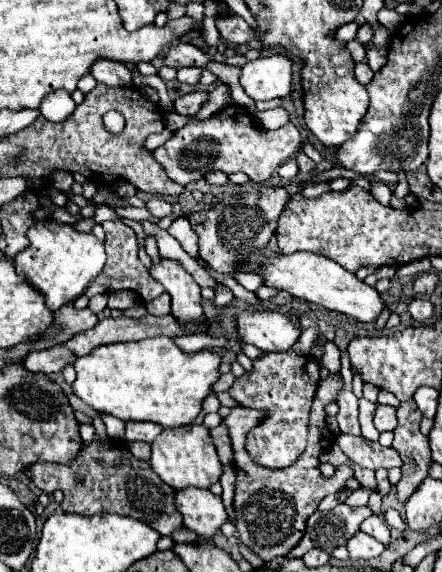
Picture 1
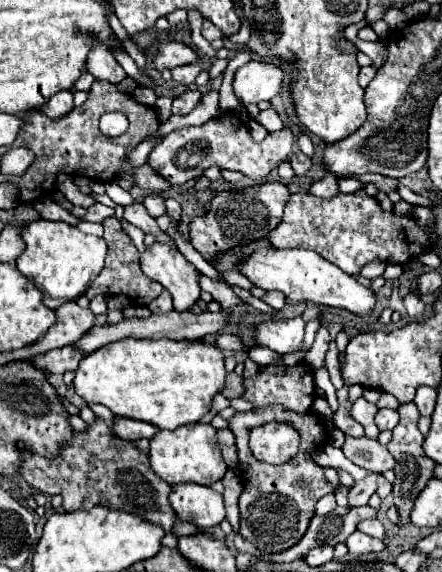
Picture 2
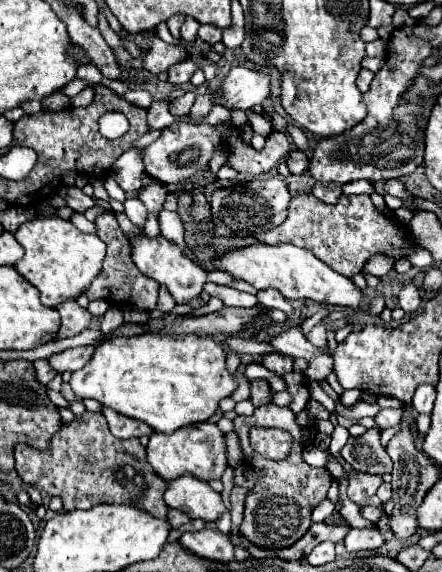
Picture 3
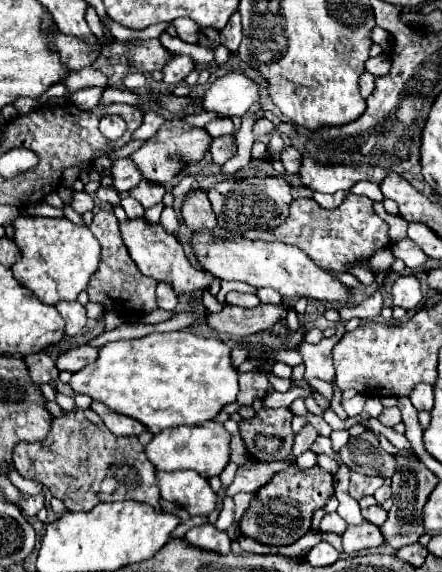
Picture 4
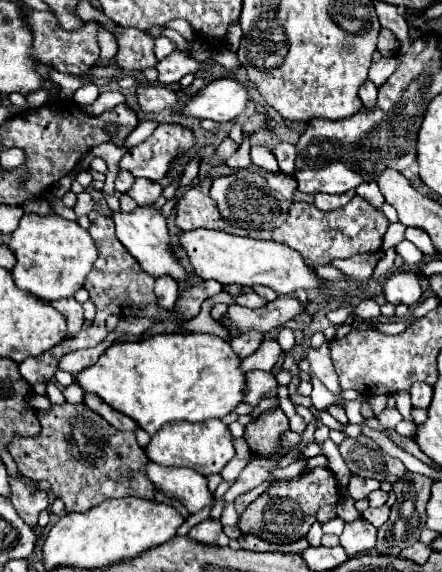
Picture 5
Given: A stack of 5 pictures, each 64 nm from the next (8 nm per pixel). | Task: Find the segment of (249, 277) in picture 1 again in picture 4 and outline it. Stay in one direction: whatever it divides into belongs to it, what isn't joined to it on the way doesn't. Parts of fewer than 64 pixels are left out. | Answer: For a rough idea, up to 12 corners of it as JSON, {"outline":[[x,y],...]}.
{"outline":[[146,218],[120,222],[142,274],[176,294],[204,290],[214,276],[190,266],[178,240]]}

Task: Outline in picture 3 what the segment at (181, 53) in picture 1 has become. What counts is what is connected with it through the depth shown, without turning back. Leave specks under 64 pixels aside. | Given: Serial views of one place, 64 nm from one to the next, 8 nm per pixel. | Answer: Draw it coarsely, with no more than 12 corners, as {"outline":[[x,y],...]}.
{"outline":[[154,38],[142,58],[152,74],[166,72],[174,60],[188,58],[184,48]]}

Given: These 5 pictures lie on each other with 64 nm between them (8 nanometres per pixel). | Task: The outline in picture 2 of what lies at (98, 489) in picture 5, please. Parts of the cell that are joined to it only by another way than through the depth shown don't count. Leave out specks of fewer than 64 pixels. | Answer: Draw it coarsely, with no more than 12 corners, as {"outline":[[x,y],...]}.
{"outline":[[96,416],[56,458],[20,448],[22,478],[64,510],[176,522],[170,484]]}

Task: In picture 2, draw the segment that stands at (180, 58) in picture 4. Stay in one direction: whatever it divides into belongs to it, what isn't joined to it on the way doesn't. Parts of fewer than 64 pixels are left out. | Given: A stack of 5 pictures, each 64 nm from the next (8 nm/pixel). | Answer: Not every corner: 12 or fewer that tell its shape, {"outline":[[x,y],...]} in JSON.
{"outline":[[206,62],[184,64],[172,70],[172,80],[192,84]]}

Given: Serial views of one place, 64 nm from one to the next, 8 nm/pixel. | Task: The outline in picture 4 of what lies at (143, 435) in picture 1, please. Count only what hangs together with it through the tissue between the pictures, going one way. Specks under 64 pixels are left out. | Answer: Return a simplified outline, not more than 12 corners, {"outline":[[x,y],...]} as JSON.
{"outline":[[96,402],[90,408],[116,436],[138,436],[146,430],[134,418]]}

